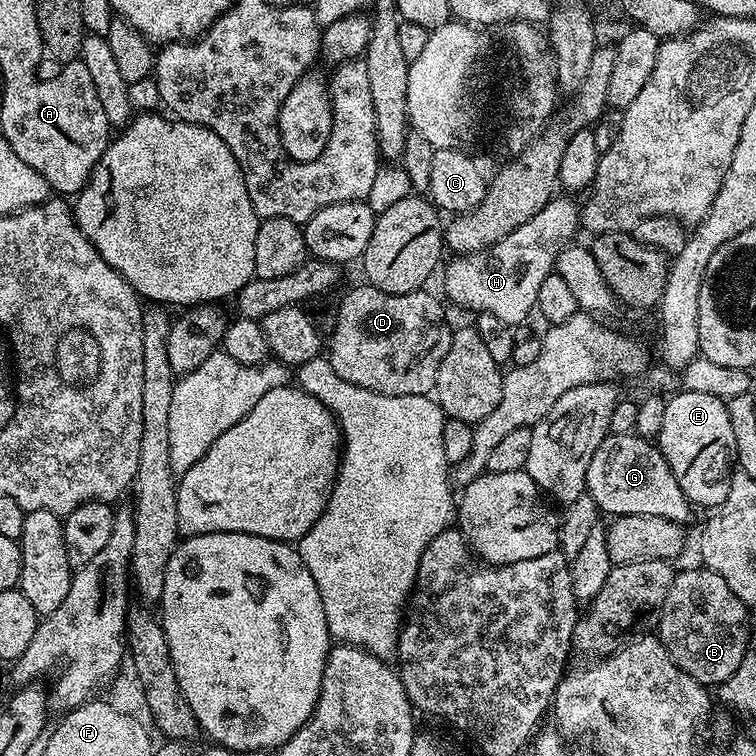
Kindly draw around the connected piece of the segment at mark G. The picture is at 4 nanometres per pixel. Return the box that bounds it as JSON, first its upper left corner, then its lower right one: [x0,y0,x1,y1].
[585,432,694,526]

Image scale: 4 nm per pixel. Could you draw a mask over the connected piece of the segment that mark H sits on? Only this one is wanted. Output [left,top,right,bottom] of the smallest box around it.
[443,196,580,328]

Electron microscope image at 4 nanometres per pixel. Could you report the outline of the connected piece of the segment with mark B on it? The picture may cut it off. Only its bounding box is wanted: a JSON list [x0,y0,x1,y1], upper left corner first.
[658,566,750,686]

